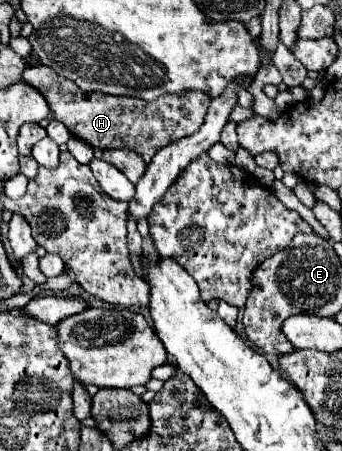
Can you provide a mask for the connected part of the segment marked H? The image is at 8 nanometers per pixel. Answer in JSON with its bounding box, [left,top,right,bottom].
[22,63,210,161]

